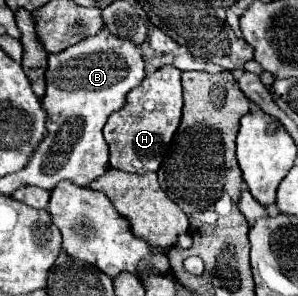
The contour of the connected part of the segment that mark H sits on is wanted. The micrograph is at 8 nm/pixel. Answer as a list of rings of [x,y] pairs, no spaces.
[[[164,65],[158,71],[144,77],[144,81],[128,93],[126,105],[112,113],[104,125],[104,139],[110,147],[110,167],[130,171],[130,173],[148,173],[158,171],[172,135],[180,125],[182,113],[182,85],[180,71],[172,65]]]

